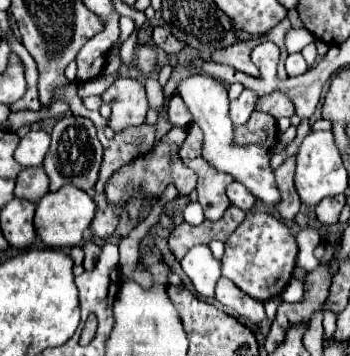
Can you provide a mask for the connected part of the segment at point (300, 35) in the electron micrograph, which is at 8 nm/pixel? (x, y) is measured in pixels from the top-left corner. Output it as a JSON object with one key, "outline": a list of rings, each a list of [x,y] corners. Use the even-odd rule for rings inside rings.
{"outline":[[[291,29],[291,31],[287,33],[287,37],[285,37],[285,45],[287,45],[287,51],[289,51],[289,53],[301,51],[305,45],[309,45],[309,43],[313,43],[313,41],[317,41],[317,39],[315,39],[313,33],[309,33],[307,29]]]}

